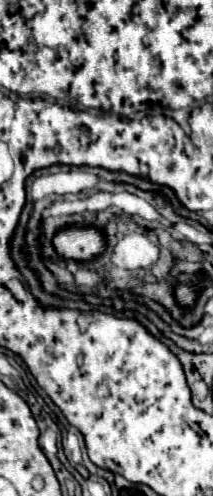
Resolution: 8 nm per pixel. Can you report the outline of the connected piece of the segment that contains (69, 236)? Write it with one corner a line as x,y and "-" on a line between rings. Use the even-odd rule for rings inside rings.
69,226
53,238
57,254
83,262
93,260
105,250
105,236
95,228
75,228

